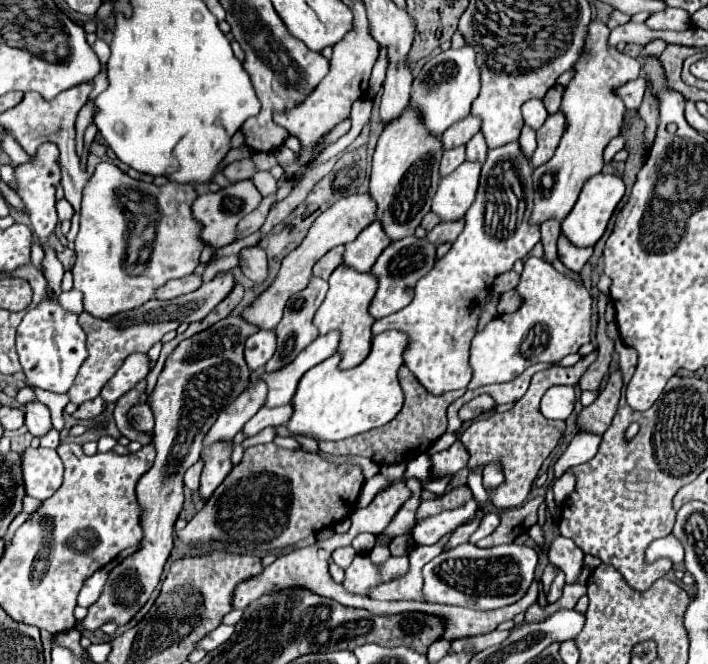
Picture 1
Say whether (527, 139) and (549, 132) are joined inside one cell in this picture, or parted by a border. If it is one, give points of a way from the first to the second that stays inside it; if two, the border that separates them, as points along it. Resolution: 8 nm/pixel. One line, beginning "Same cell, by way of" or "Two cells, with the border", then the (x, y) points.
Two cells, with the border (530, 158), (534, 154), (534, 151), (537, 147), (537, 135), (535, 130)

